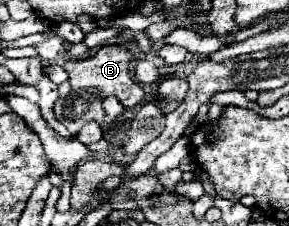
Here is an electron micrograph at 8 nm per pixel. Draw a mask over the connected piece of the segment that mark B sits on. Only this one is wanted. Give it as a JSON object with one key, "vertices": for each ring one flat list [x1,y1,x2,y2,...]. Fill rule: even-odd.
{"vertices":[[113,43,113,45,103,45,93,57,89,59,81,59,81,61,67,61,65,71,69,75,69,83,71,83,71,93,63,99,59,99,59,103,67,103,67,105,55,105,55,117,73,133,77,135,79,129,89,123,89,121,97,121,103,123,105,119,105,109,103,109,103,99,109,95,115,95,121,105,125,109,133,109,137,107,145,93,143,87,133,79,133,53,121,45,121,43]]}

